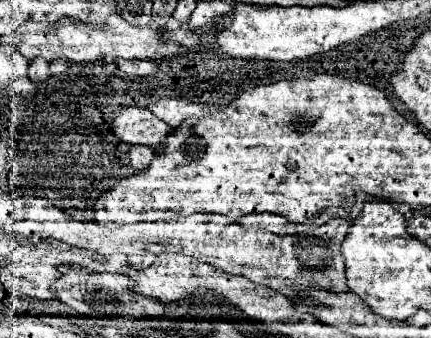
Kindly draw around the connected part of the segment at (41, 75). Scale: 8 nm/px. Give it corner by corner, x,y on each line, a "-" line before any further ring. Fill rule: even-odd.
35,58
29,64
29,78
33,82
45,82
49,78
49,62
41,60
41,58

